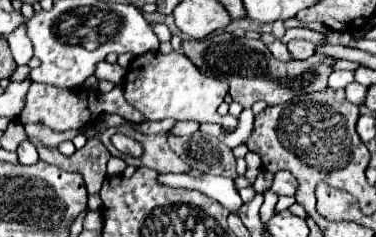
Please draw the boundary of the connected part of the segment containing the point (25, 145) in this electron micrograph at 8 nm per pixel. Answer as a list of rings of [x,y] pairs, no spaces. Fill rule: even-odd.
[[[28,139],[22,141],[20,147],[18,147],[18,161],[22,165],[32,165],[32,163],[38,161],[38,151],[36,151],[36,147]]]

